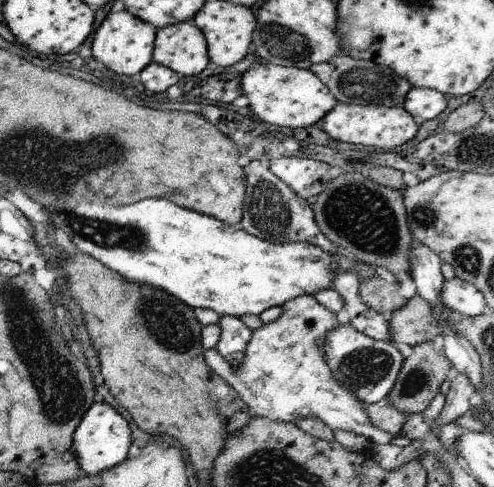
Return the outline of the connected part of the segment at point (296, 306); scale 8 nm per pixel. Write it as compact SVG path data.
M306 295L293 299L281 308L283 314L275 322L263 323L262 328L252 333L243 359L237 367L230 364L216 348L204 351L205 361L234 390L237 390L237 393L249 406L248 411L252 417L266 417L281 423L295 422L300 417L319 418L333 431L342 429L365 436L371 442L371 445L390 443L393 436L371 424L366 411L368 405L357 396L352 395L342 384L338 385L329 369L329 364L326 362L324 351L319 346L319 342L325 337L326 333L332 332L333 328L340 325L329 305L326 306L318 302L314 296Z

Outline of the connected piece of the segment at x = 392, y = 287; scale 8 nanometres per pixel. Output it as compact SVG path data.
M377 274L368 281L360 282L359 286L366 306L373 308L381 315L383 312L392 314L407 303L407 299L398 293L398 288L398 281L392 280L386 274Z

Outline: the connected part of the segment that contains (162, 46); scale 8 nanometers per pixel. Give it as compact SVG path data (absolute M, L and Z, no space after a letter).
M184 21L165 26L164 29L157 29L156 44L153 48L153 61L167 66L180 76L200 74L211 62L205 33L192 21Z

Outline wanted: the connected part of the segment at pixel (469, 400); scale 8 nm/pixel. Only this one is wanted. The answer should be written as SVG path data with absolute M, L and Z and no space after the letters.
M460 373L452 375L451 387L445 394L445 403L441 413L435 418L435 426L450 424L457 418L469 414L470 408L475 402L476 390L470 379Z

